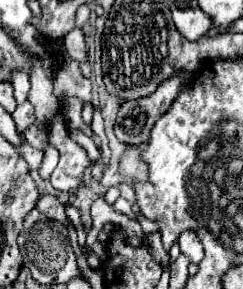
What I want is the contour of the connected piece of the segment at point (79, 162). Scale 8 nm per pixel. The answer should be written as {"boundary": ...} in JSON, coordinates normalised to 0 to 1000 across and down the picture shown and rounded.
{"boundary":[[[239,405],[206,433],[198,474],[206,474],[206,502],[222,502],[247,522],[247,564],[214,592],[206,633],[239,661],[305,668],[337,640],[346,592],[379,571],[379,557],[362,529],[280,474],[280,446],[255,405]]]}

